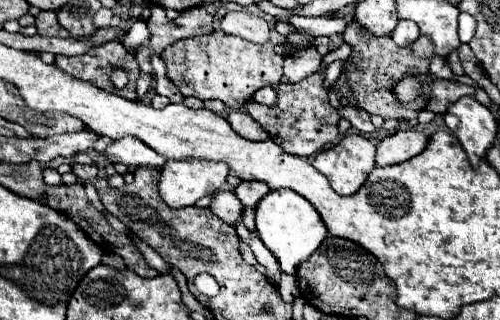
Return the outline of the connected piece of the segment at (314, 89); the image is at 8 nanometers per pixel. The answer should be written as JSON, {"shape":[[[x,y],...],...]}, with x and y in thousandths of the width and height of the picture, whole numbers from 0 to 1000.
{"shape":[[[646,216],[610,241],[598,259],[560,259],[554,266],[554,322],[546,334],[518,328],[510,316],[498,316],[490,328],[490,347],[526,397],[534,403],[538,428],[566,459],[566,472],[594,484],[594,491],[622,491],[634,472],[666,453],[678,434],[674,384],[678,353],[670,334],[662,334],[654,284],[646,278]]]}

